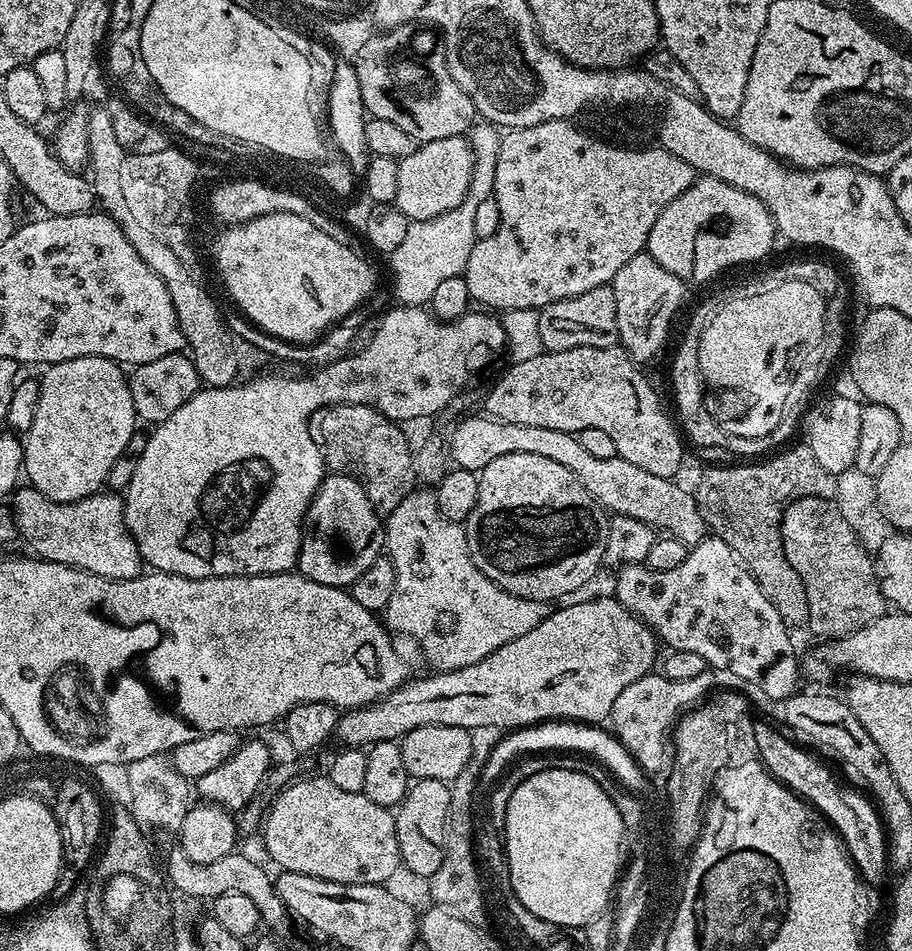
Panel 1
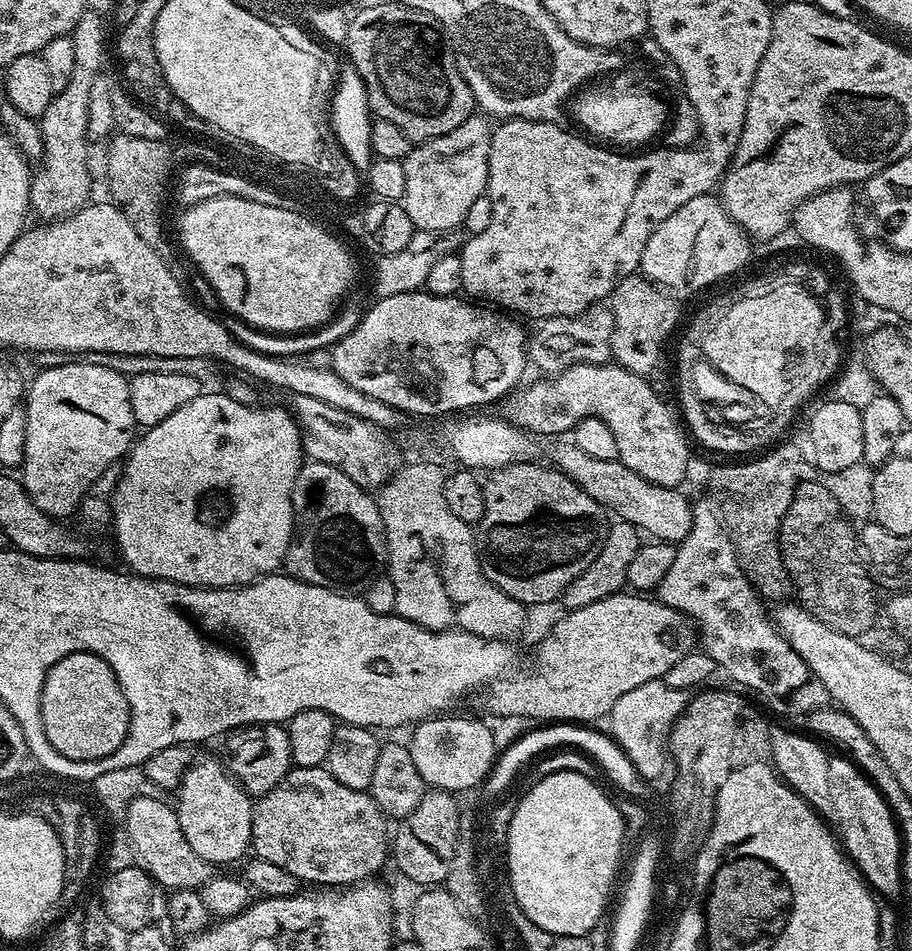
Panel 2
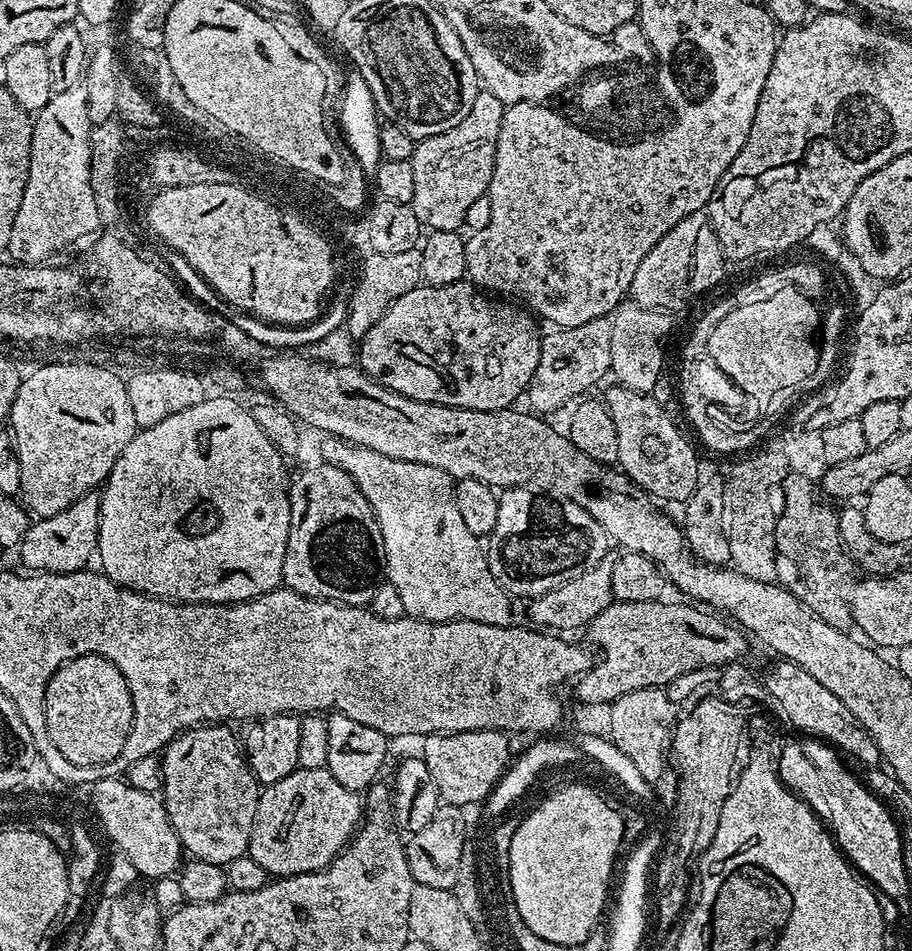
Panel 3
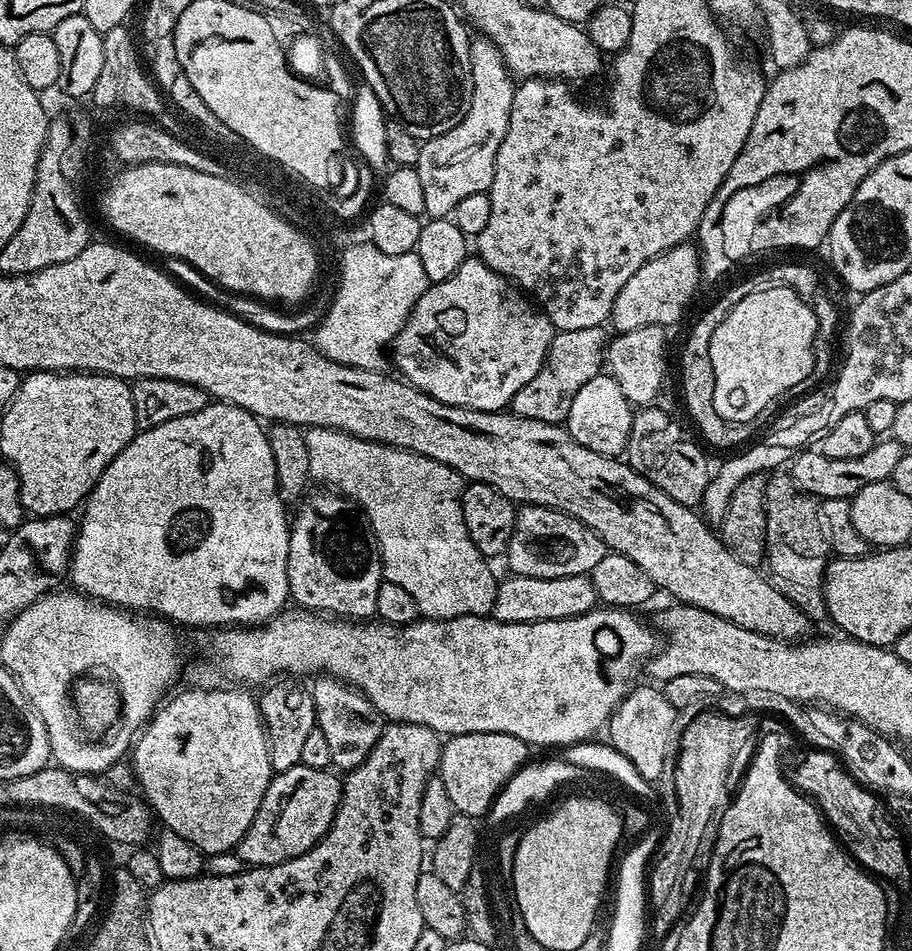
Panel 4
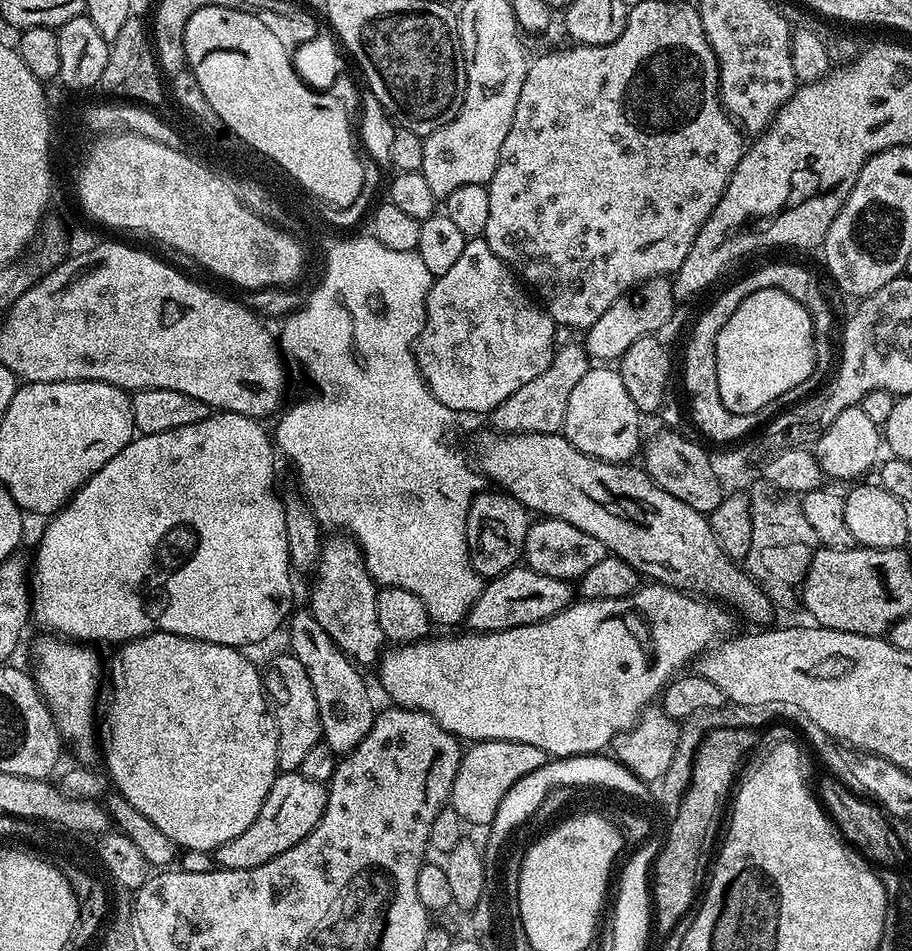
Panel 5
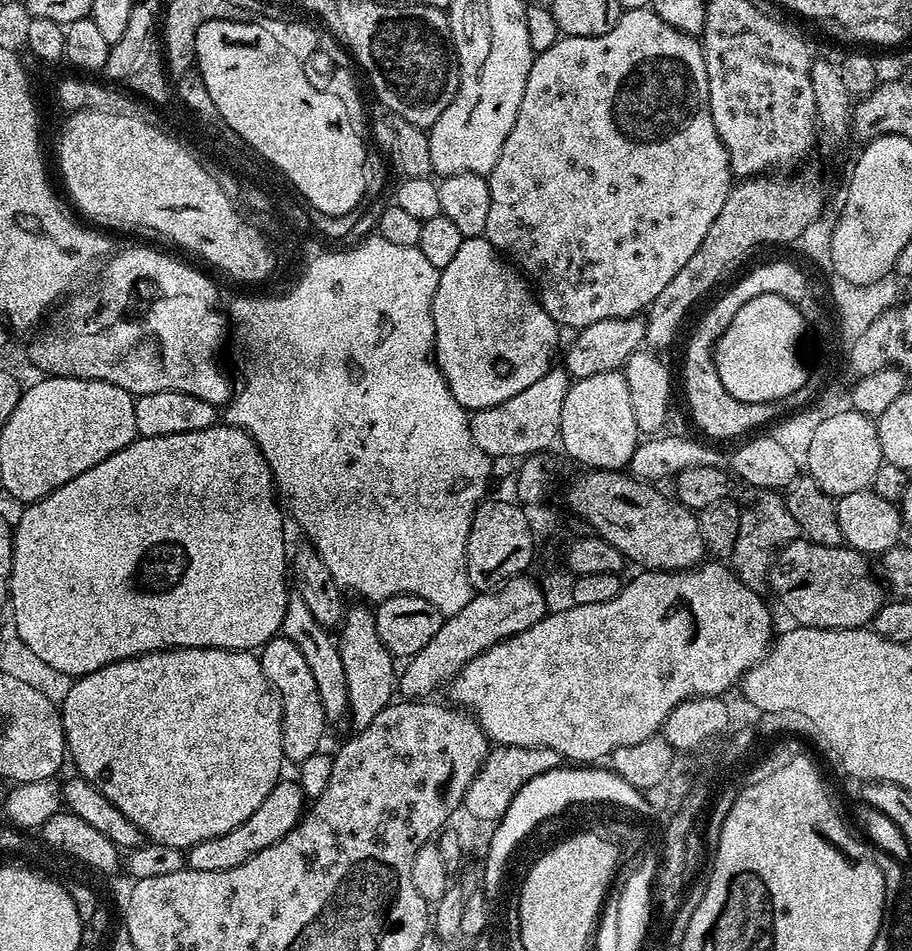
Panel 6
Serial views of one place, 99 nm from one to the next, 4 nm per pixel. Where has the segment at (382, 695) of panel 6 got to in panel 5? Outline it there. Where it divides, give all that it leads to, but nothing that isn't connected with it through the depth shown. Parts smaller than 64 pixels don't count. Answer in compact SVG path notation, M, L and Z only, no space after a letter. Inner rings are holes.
M336 534L333 540L325 539L320 549L320 560L314 571L316 581L312 584L312 605L310 611L314 619L320 623L322 630L330 634L330 638L340 651L348 655L348 659L357 666L375 665L378 657L385 651L386 641L382 634L382 626L378 626L378 602L376 594L378 585L364 565L364 554L355 540L344 534Z

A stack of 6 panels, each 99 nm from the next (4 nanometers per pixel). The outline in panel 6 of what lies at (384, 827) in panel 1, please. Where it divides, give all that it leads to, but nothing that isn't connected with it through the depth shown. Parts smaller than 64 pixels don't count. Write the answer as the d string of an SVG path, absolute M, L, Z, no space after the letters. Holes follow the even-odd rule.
M288 778L281 779L280 783L274 786L274 790L266 794L266 802L262 802L262 806L258 806L258 810L254 810L254 814L250 814L250 818L242 822L242 826L234 826L234 830L218 838L206 838L206 842L198 842L193 848L187 849L187 867L211 872L234 870L234 866L242 866L246 858L258 854L258 850L266 850L266 846L274 846L274 842L290 834L290 830L294 830L305 811L306 797L299 783L292 781L291 784Z

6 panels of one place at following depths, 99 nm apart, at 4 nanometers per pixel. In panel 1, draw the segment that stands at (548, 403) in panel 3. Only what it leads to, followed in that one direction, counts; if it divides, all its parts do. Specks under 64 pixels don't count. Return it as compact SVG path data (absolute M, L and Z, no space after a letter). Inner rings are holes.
M607 284L594 286L594 290L586 290L586 294L578 294L574 298L550 302L550 306L539 309L538 313L539 337L543 351L546 352L574 350L582 346L610 348L620 339L614 290Z

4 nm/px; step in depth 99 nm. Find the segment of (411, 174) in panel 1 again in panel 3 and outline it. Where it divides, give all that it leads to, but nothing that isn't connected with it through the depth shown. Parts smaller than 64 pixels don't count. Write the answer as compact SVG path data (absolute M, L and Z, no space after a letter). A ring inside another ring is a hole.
M482 90L478 98L474 98L474 106L470 106L470 114L446 130L446 134L434 134L417 143L411 161L414 166L414 198L411 205L418 222L425 229L434 232L454 232L464 228L466 210L470 210L472 203L486 195L490 186L490 178L494 170L494 158L498 146L498 130L502 130L505 104L494 94Z

